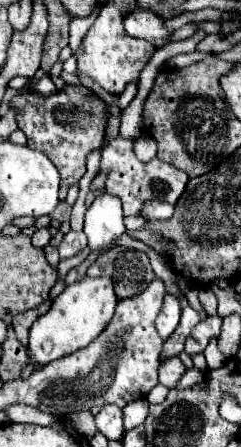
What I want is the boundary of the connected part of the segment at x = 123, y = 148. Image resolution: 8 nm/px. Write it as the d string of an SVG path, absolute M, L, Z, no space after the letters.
M115 136L113 140L109 140L101 148L101 152L103 152L101 172L107 176L105 192L115 194L115 196L121 198L123 212L125 212L127 218L129 216L139 216L141 210L143 210L143 206L145 206L145 202L151 202L151 200L175 204L177 198L183 194L185 184L189 180L189 176L183 170L179 170L179 168L175 168L175 166L159 160L159 158L155 158L155 160L151 160L147 164L139 162L135 158L133 144L135 144L135 140L125 140L123 136Z

